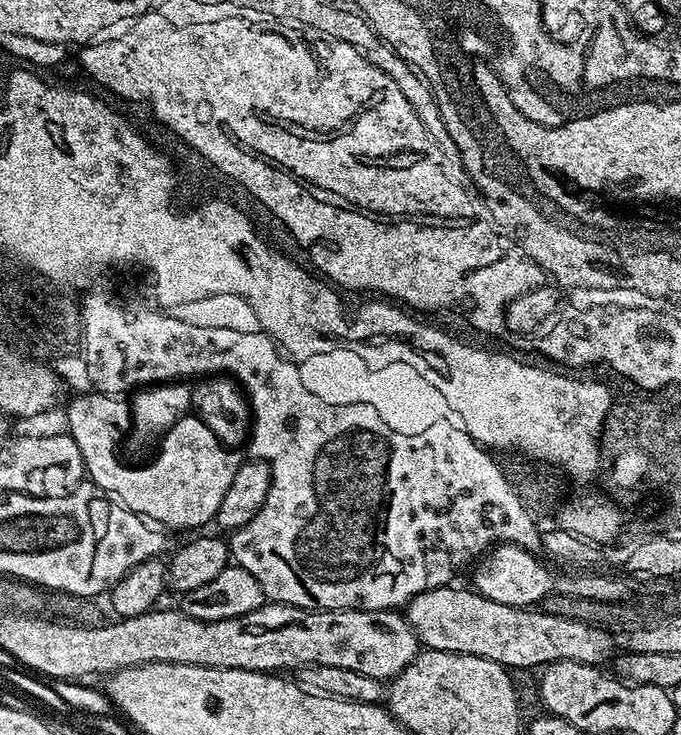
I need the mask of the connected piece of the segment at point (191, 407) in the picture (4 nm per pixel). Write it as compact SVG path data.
M225 368L208 369L208 372L188 372L188 398L183 408L183 416L200 421L206 426L209 435L218 438L218 444L224 448L240 450L249 441L252 424L257 421L252 412L251 389L239 377L239 373L230 374Z

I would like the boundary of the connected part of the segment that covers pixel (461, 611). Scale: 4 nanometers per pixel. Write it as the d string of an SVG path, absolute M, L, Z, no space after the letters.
M457 586L442 588L427 588L420 592L406 605L406 619L416 639L425 649L433 648L443 652L457 652L470 654L478 658L486 658L490 662L498 662L509 670L515 668L536 668L547 666L555 660L577 660L583 664L603 665L603 660L611 661L612 652L611 631L594 624L583 624L570 618L562 618L554 614L546 614L542 610L533 610L531 607L515 608L506 606L502 602L494 602L490 598L480 595L475 590L467 592Z

